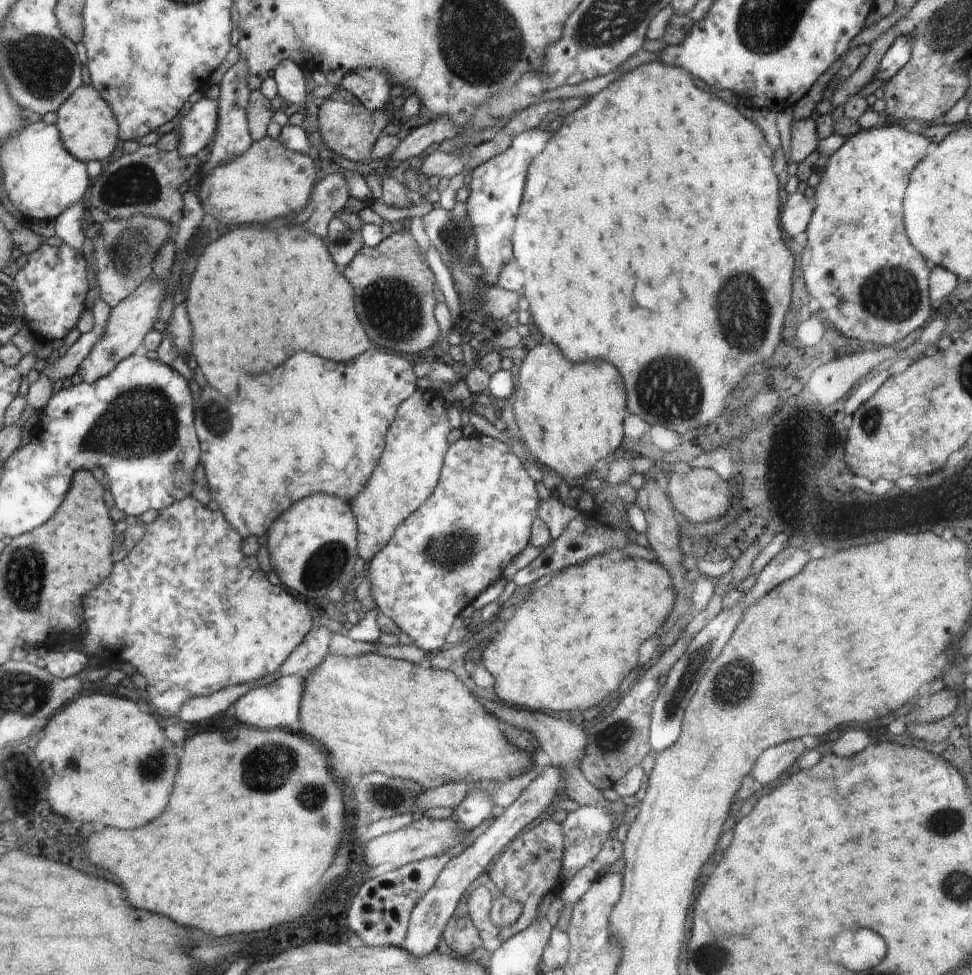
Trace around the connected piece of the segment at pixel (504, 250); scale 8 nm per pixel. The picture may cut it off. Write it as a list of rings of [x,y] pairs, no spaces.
[[[539,128],[517,134],[504,152],[479,164],[471,173],[472,180],[469,184],[471,192],[465,202],[467,220],[476,237],[473,260],[482,266],[481,280],[486,286],[496,285],[504,265],[513,260],[511,240],[514,223],[522,204],[527,170],[532,158],[544,150],[551,134],[551,131],[542,131]]]

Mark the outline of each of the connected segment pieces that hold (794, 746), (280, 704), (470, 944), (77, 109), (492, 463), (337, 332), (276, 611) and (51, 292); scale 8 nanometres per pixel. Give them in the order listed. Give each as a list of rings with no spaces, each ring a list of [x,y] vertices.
[[[800,738],[778,744],[774,748],[768,748],[762,752],[762,756],[758,758],[758,762],[752,768],[752,776],[760,782],[760,784],[770,784],[774,782],[786,768],[790,768],[800,754],[804,752],[804,742]]]
[[[284,675],[274,679],[271,683],[250,689],[233,704],[230,713],[240,722],[258,728],[295,729],[299,722],[304,679],[305,676]]]
[[[462,896],[443,930],[442,945],[447,951],[454,950],[461,957],[471,958],[471,952],[475,955],[475,951],[482,949],[483,940],[470,920],[466,902],[467,897]]]
[[[82,85],[57,112],[56,126],[61,133],[63,144],[82,161],[108,158],[118,146],[119,122],[111,111],[111,106],[101,94],[91,85]]]
[[[490,434],[458,438],[446,455],[442,484],[437,485],[438,492],[429,496],[426,504],[421,504],[422,512],[413,512],[410,520],[404,520],[402,528],[398,528],[398,536],[389,540],[390,548],[386,548],[378,560],[371,560],[368,575],[379,612],[393,620],[406,636],[410,636],[414,646],[429,655],[444,646],[456,616],[472,605],[486,586],[500,579],[510,560],[528,546],[530,526],[538,514],[540,502],[534,480],[510,452],[506,441],[500,442],[498,434],[494,438],[490,438]]]
[[[278,226],[278,228],[236,228],[216,242],[208,244],[198,258],[198,266],[192,274],[188,290],[188,316],[192,322],[192,344],[194,358],[202,368],[208,384],[218,388],[222,396],[236,400],[238,380],[244,374],[258,374],[262,370],[272,370],[296,350],[314,352],[330,360],[348,362],[356,356],[374,348],[366,336],[356,312],[354,312],[354,288],[336,270],[322,240],[302,226]]]
[[[190,495],[170,504],[158,513],[152,523],[145,525],[145,533],[140,542],[126,555],[126,558],[114,563],[114,570],[109,578],[85,596],[86,624],[89,625],[89,630],[83,634],[79,642],[75,642],[77,651],[85,653],[91,659],[118,658],[117,661],[124,661],[134,666],[137,672],[146,678],[148,698],[160,716],[166,716],[166,718],[176,716],[182,705],[190,699],[207,697],[217,693],[218,690],[224,690],[226,686],[249,683],[263,679],[267,674],[275,673],[290,656],[290,652],[304,640],[312,626],[306,604],[300,602],[296,594],[292,596],[290,592],[286,592],[284,586],[274,586],[268,582],[266,574],[258,566],[258,558],[250,558],[240,550],[243,536],[234,532],[234,527],[228,522],[226,517],[222,516],[220,509],[208,510],[207,506],[202,506],[198,499]]]
[[[63,243],[60,248],[43,244],[29,254],[26,265],[14,276],[25,301],[26,324],[38,339],[50,342],[64,339],[72,328],[76,328],[78,316],[86,308],[86,294],[90,290],[87,266],[83,255],[67,244]]]

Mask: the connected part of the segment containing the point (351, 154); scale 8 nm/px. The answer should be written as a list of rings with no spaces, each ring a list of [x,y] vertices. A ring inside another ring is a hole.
[[[337,97],[328,98],[321,104],[318,122],[321,137],[324,139],[326,146],[332,152],[356,163],[366,162],[366,158],[370,158],[372,144],[376,142],[380,132],[386,128],[390,118],[382,111],[382,122],[380,122],[380,110],[371,111],[362,103],[351,103]]]

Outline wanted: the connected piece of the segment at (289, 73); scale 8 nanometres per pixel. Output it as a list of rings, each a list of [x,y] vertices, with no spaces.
[[[281,60],[274,70],[273,79],[276,81],[280,96],[304,110],[304,103],[310,93],[306,88],[306,76],[303,73],[304,70],[292,60]]]

